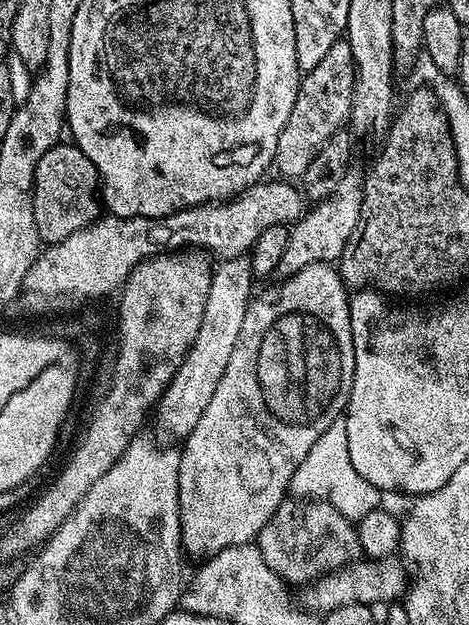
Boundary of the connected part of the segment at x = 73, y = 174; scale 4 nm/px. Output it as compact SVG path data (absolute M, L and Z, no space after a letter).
M73 142L54 144L36 162L32 189L32 210L39 241L49 246L64 242L76 230L87 228L100 216L100 181L96 166Z

